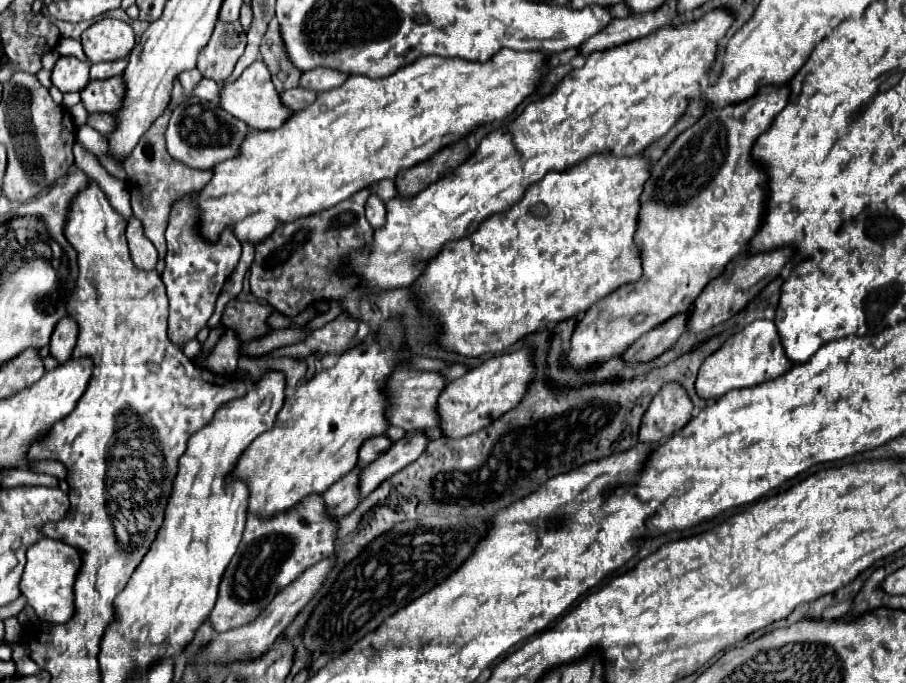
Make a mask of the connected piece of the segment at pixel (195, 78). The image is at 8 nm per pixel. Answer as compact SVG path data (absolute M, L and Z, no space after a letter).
M192 69L192 71L184 71L184 73L180 73L178 79L180 79L182 87L186 87L186 91L188 91L188 95L190 95L192 89L194 89L194 85L202 79L202 75L200 75L198 69Z

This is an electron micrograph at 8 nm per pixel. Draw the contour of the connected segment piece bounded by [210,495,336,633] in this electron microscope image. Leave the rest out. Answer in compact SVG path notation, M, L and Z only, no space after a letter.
M308 495L296 511L288 511L288 515L274 515L270 521L248 515L240 547L222 577L218 601L210 613L210 623L216 633L250 623L308 567L332 557L336 527L328 523L328 515L324 515L324 503L320 503L320 499L322 495Z

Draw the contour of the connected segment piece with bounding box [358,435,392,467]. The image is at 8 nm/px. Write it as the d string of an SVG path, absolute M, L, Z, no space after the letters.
M378 435L378 437L372 437L372 439L366 439L360 447L360 453L358 453L358 465L360 467L366 467L370 465L376 457L380 457L388 447L392 445L392 441L386 437L386 435Z

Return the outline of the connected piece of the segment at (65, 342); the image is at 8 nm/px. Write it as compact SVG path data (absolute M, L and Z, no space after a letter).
M60 319L54 327L54 337L50 339L50 355L58 361L58 363L66 363L74 351L78 339L78 327L74 319Z

